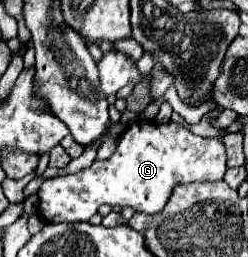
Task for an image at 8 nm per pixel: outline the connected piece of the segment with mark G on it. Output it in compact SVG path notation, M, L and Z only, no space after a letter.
M132 122L118 140L116 152L108 160L96 160L90 168L80 170L76 174L66 174L58 178L48 178L38 190L40 196L40 216L50 222L88 222L102 204L110 206L130 206L136 212L144 214L158 214L168 204L172 190L178 184L192 184L192 182L220 182L226 174L226 146L222 138L202 138L192 134L186 126L168 122Z

